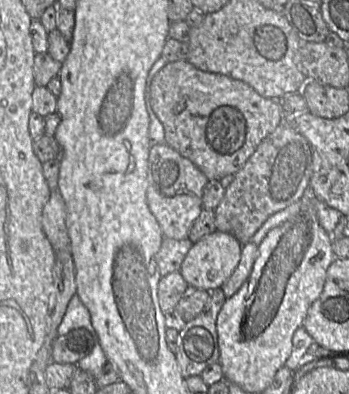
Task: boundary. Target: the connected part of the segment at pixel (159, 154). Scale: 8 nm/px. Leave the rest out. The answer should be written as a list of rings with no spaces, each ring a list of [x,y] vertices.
[[[167,144],[151,145],[149,156],[149,182],[146,192],[148,207],[158,222],[164,238],[184,240],[203,210],[203,189],[207,177],[187,158]]]

